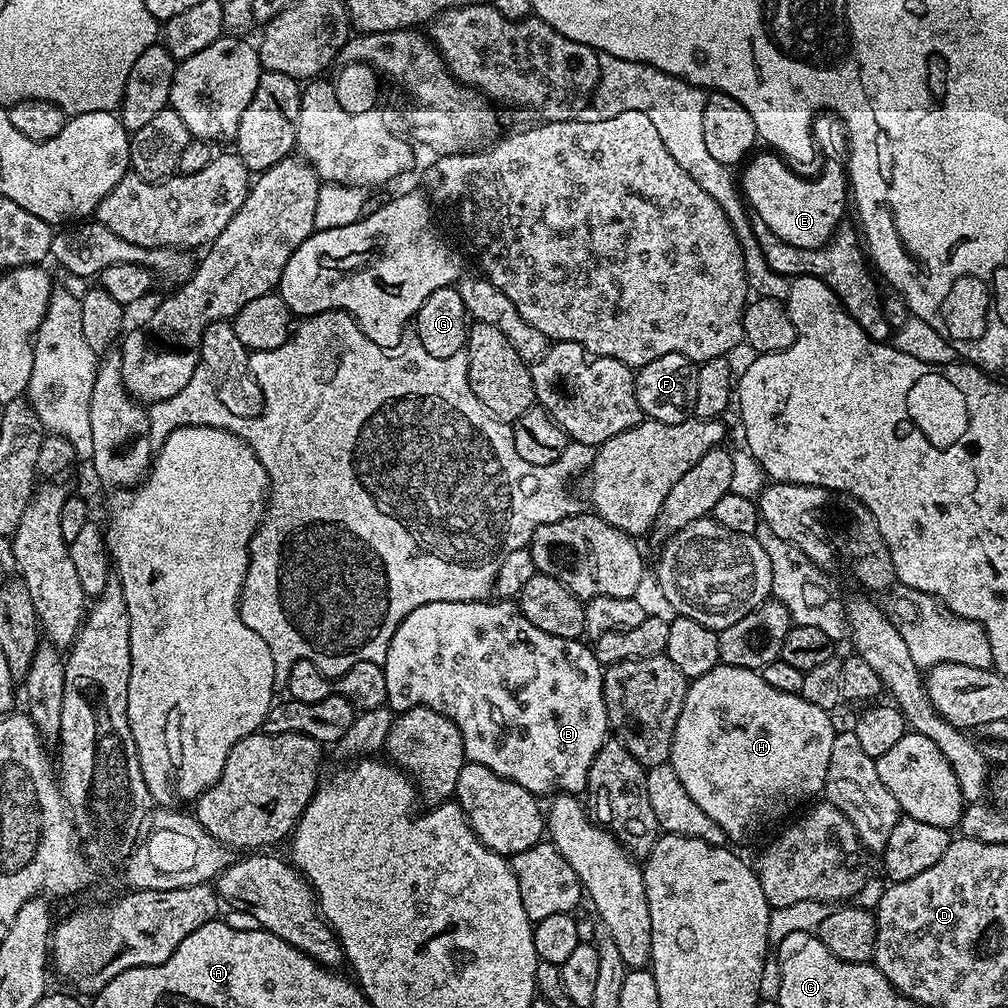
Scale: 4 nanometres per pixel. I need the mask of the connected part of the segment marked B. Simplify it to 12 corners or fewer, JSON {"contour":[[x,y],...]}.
{"contour":[[500,598],[394,630],[387,707],[538,798],[609,739],[604,668]]}

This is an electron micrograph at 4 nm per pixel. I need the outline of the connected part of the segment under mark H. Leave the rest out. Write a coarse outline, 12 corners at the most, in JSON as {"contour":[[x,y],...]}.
{"contour":[[759,671],[695,677],[670,763],[729,841],[823,793],[836,727]]}

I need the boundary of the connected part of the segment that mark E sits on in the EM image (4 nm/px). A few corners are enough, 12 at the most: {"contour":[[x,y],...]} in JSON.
{"contour":[[764,150],[738,180],[790,246],[821,248],[845,219],[845,165],[808,181]]}

